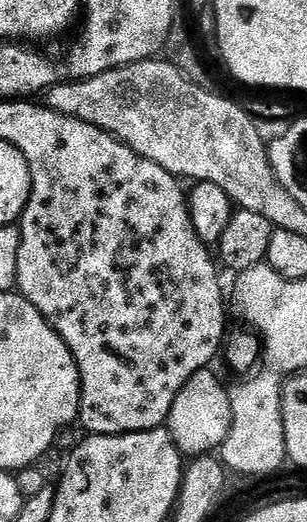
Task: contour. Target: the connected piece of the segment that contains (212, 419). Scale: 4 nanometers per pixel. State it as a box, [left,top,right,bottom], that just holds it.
[165,368,232,458]

